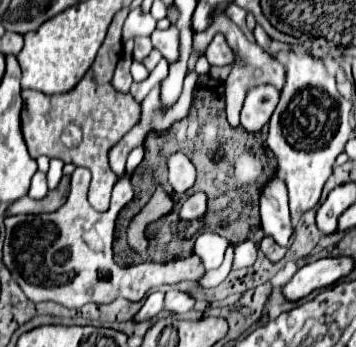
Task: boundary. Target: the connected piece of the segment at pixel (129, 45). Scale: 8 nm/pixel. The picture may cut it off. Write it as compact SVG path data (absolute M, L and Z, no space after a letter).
M129 39L123 44L123 56L121 62L118 62L116 67L116 73L114 73L114 81L112 85L116 87L116 91L127 93L133 83L133 79L130 73L130 67L132 64L132 52L134 49L134 40Z

